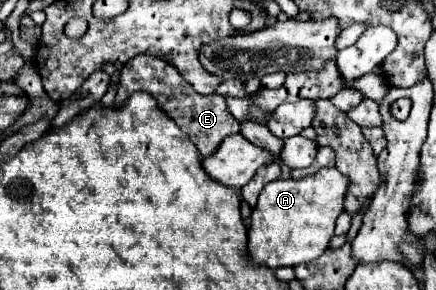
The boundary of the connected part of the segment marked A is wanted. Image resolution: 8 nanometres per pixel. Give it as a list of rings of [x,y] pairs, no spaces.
[[[322,168],[302,180],[278,178],[270,182],[250,216],[248,254],[254,262],[272,270],[282,266],[298,266],[320,258],[334,236],[338,214],[344,210],[344,196],[350,180],[336,168]]]

